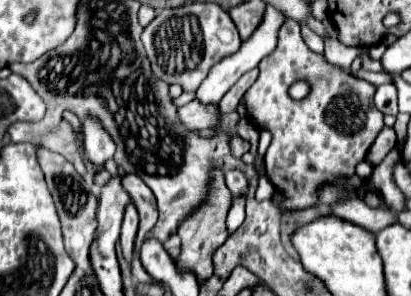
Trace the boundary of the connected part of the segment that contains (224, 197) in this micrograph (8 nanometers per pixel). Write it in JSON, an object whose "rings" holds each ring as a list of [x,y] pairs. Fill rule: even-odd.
{"rings":[[[212,168],[210,170],[210,184],[208,184],[208,188],[210,190],[208,190],[206,198],[200,202],[200,206],[194,212],[190,212],[178,224],[178,236],[182,240],[182,252],[180,252],[180,258],[178,258],[178,266],[184,268],[184,270],[196,272],[198,280],[208,280],[214,274],[212,265],[213,254],[228,237],[228,232],[224,228],[224,220],[226,220],[228,204],[230,204],[232,196],[228,196],[228,188],[224,184],[224,172],[220,168]]]}

